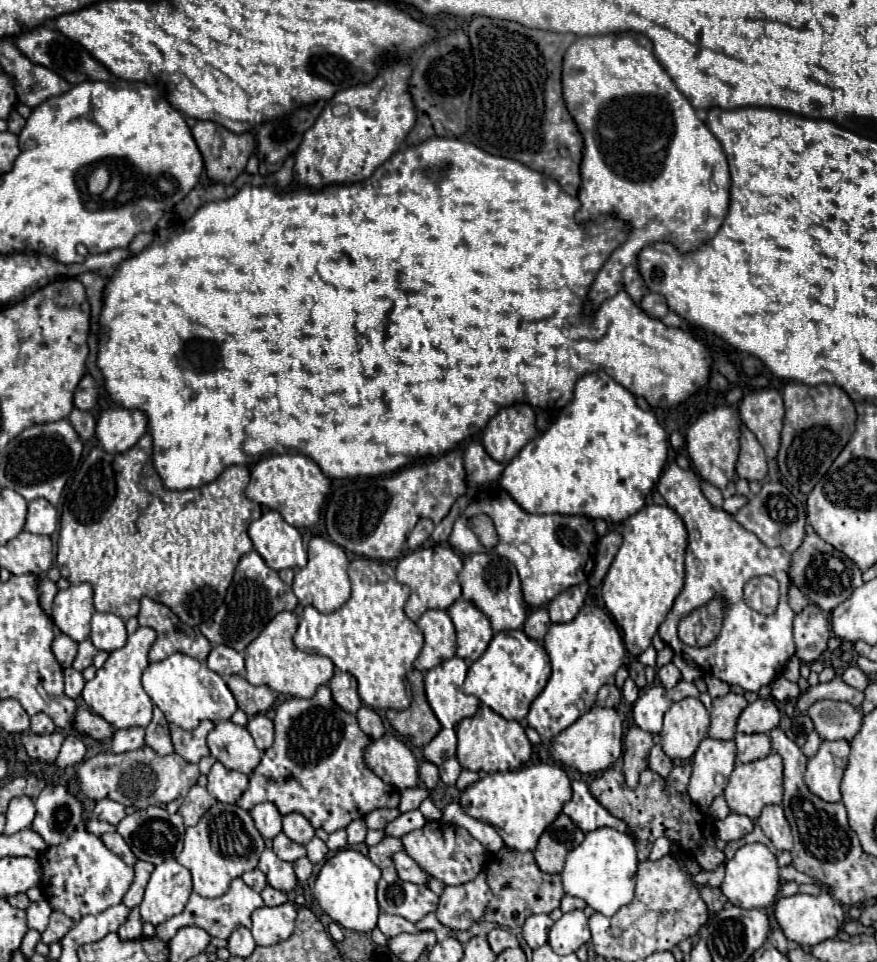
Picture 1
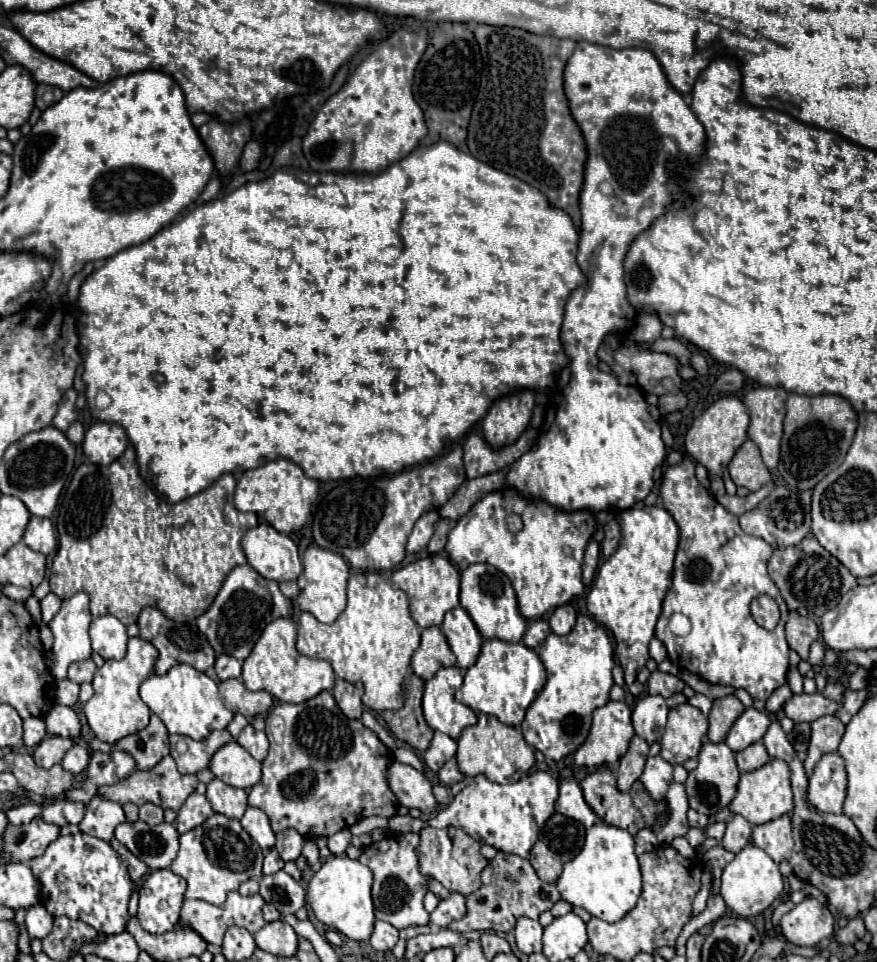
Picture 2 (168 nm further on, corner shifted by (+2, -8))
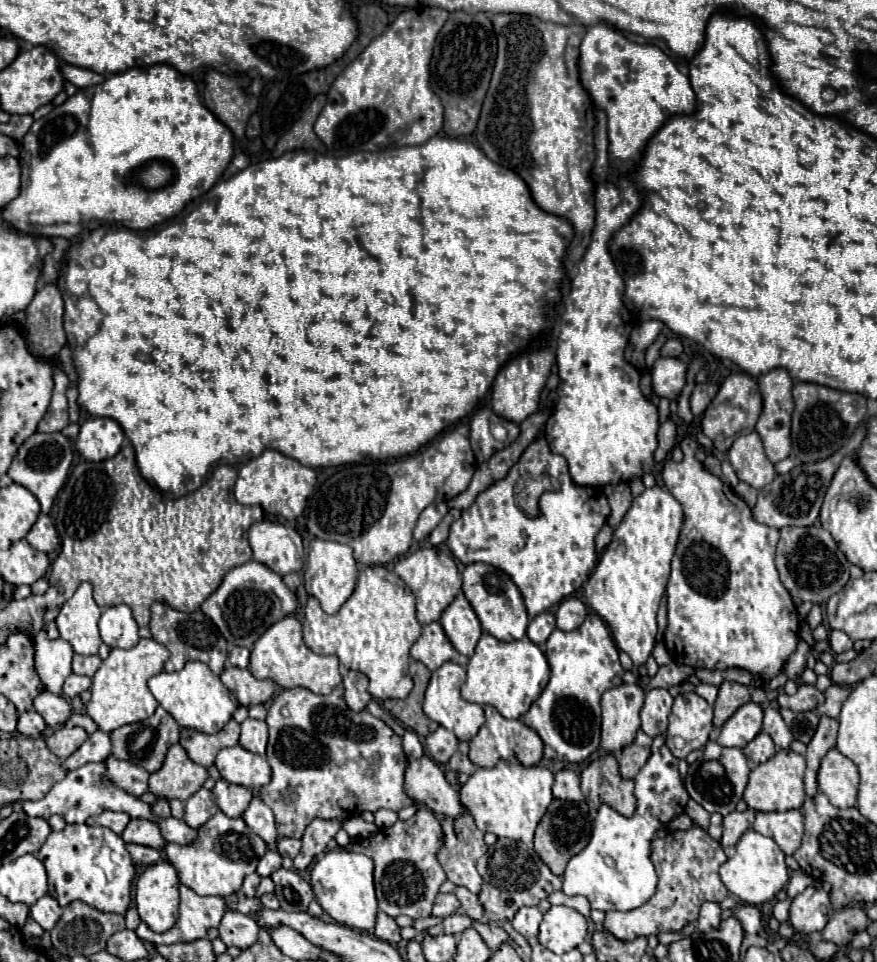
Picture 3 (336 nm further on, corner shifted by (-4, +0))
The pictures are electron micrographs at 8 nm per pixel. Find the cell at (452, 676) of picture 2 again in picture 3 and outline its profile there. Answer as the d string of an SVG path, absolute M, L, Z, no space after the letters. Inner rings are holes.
M445 662L441 668L437 668L429 680L429 686L425 690L425 700L423 700L423 712L435 720L437 724L441 724L443 728L447 728L449 732L453 732L459 740L469 740L473 738L479 728L483 726L485 722L485 716L483 716L483 708L479 704L473 704L473 702L467 702L461 698L459 690L465 682L465 668L455 664L455 662Z

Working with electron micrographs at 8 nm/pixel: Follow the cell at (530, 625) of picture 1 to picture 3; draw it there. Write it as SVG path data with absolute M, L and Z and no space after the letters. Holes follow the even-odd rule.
M541 612L529 622L527 636L535 644L543 644L553 630L555 630L555 616L551 612Z

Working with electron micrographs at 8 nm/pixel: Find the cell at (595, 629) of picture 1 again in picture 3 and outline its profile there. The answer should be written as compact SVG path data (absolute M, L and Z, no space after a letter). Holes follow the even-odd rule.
M591 612L573 632L555 628L545 644L545 656L551 668L551 678L541 696L523 716L523 722L533 728L563 760L581 762L599 748L601 694L623 684L625 670L619 664L619 650L607 624Z

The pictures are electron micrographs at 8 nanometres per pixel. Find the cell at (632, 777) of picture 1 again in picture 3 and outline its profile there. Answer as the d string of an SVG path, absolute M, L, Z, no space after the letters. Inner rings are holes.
M639 730L633 744L623 748L623 758L619 762L623 778L635 778L635 774L643 768L643 764L651 754L651 742L653 738L647 736L643 730Z

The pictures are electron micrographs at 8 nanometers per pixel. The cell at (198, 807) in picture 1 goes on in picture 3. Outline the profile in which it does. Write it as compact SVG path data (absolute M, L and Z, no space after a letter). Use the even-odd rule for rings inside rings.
M199 788L187 802L185 802L185 816L183 820L187 822L187 826L191 828L199 828L203 826L203 822L207 822L213 814L217 814L219 808L215 804L213 792L207 788Z

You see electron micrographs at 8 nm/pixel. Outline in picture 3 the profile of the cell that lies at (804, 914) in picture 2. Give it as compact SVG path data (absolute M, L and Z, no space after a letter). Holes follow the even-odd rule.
M809 886L805 892L793 898L789 910L789 924L795 932L821 932L833 916L833 912L835 910L831 906L829 894L823 888Z

